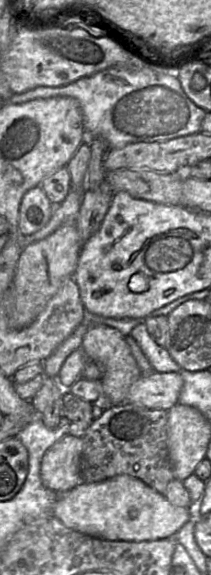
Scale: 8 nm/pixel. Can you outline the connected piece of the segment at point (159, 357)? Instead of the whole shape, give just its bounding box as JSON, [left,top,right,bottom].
[129,323,181,372]

